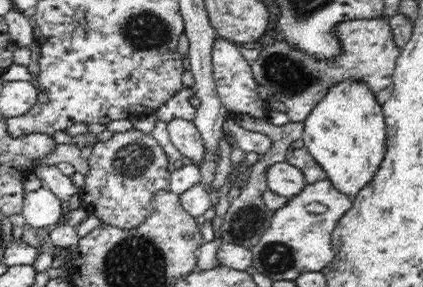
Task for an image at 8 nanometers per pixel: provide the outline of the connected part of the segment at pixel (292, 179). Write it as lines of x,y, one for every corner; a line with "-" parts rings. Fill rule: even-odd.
286,161
269,166
266,169
265,181
269,190
288,198
301,192
306,185
302,171

